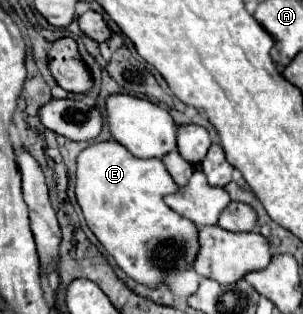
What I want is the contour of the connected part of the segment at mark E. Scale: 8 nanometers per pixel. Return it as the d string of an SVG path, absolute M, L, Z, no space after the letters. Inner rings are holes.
M108 140L88 146L80 152L76 160L76 198L84 212L88 228L106 248L106 252L116 260L116 264L138 284L146 288L158 288L164 284L166 274L172 270L192 268L198 256L198 226L164 204L166 194L174 194L178 184L168 176L166 166L158 158L136 158L120 142Z

